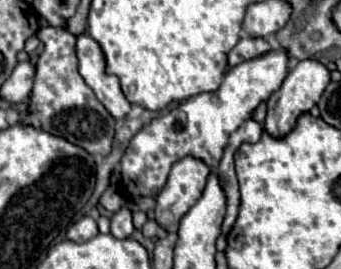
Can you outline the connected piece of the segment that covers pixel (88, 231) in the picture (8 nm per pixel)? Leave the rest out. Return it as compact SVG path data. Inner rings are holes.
M82 217L68 227L66 238L70 241L76 241L76 243L82 243L82 241L96 237L98 233L100 231L98 231L96 221L92 217Z

